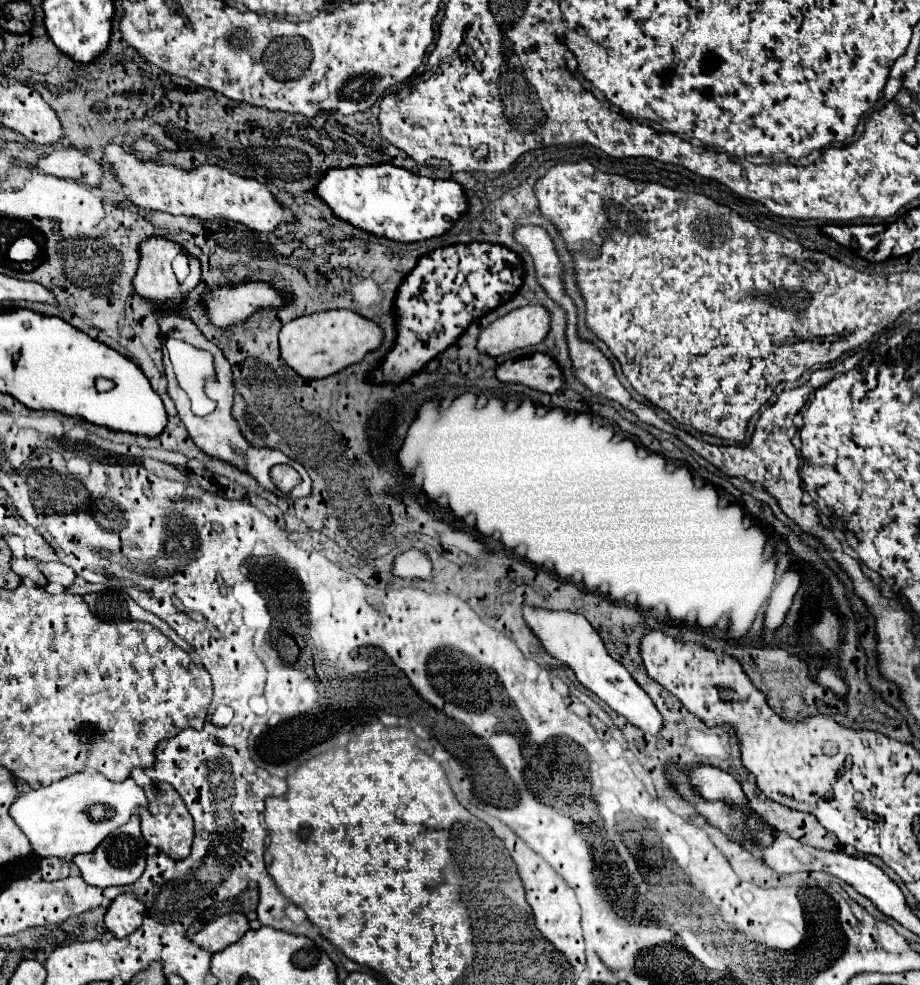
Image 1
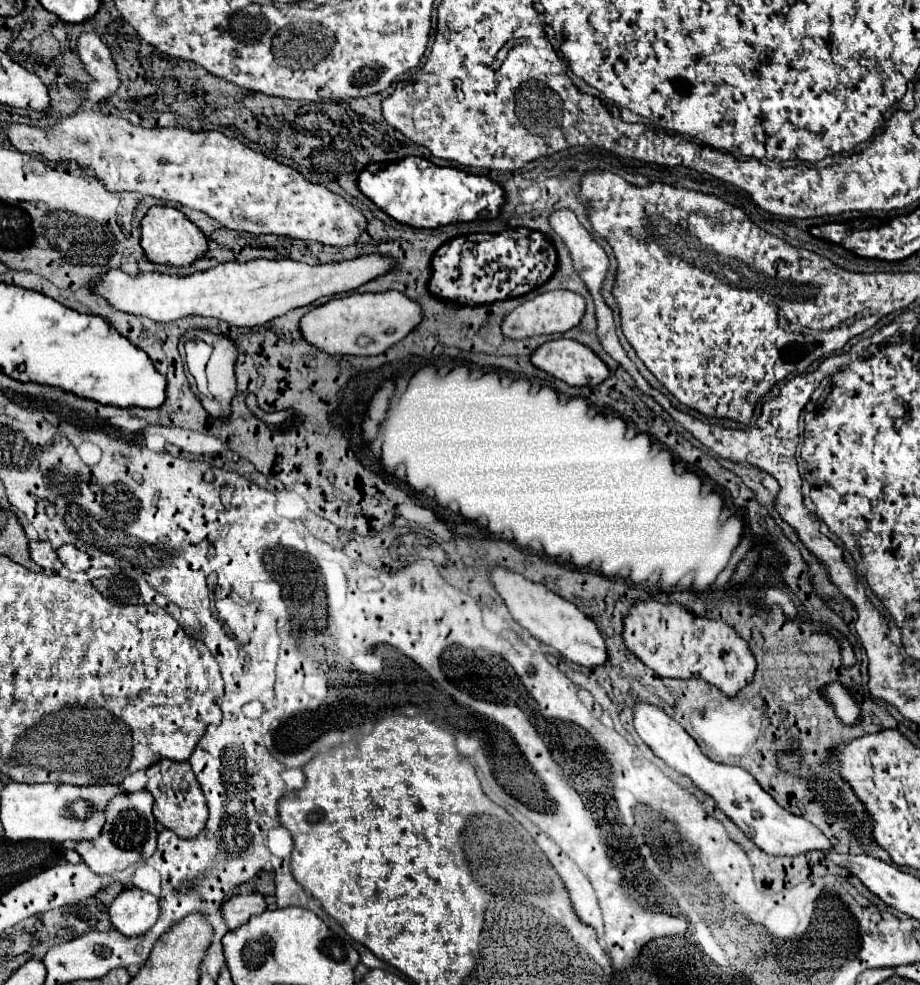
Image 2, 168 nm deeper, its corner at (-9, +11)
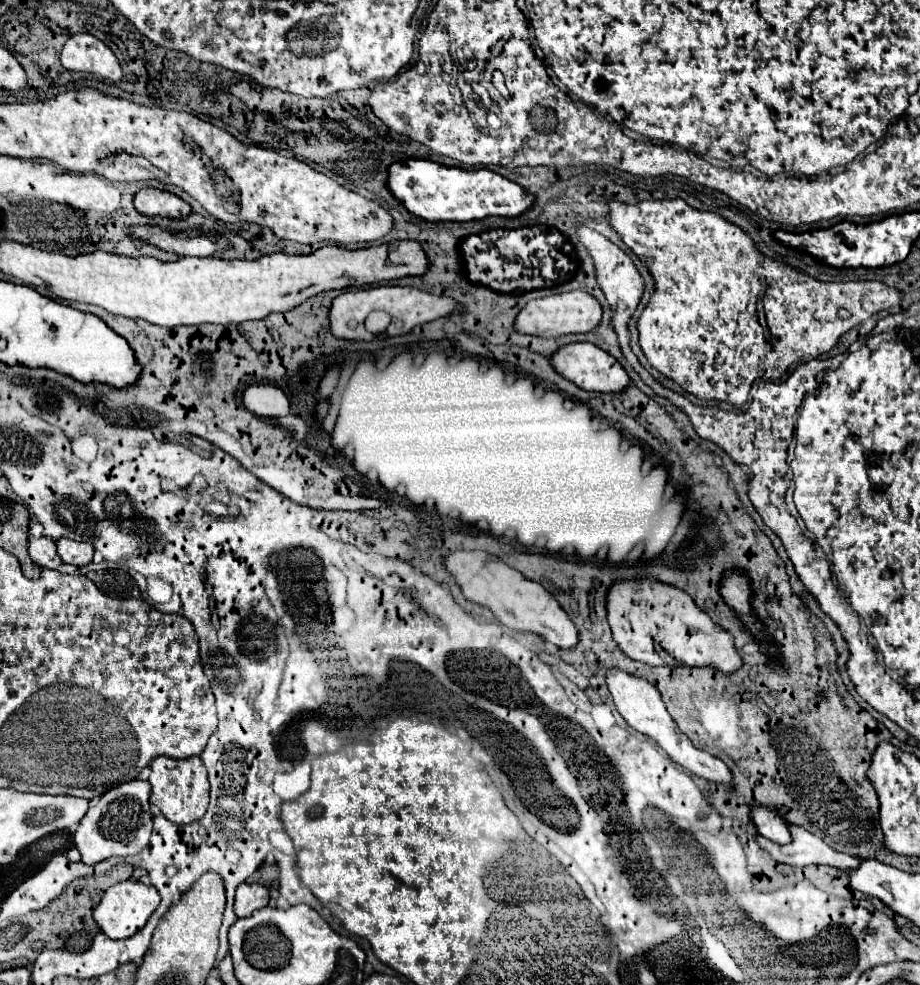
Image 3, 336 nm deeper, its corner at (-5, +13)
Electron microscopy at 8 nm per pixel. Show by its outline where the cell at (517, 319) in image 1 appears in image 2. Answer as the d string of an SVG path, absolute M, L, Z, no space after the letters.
M547 291L537 295L531 301L525 301L523 305L519 305L517 309L513 309L505 321L503 321L503 335L509 339L527 339L527 337L537 337L537 335L561 335L573 327L577 327L585 315L587 303L585 297L573 291Z

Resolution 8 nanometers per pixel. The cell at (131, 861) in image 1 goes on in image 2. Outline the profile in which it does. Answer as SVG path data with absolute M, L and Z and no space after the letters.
M137 791L127 795L117 795L105 809L105 825L97 839L79 841L75 851L87 863L87 867L97 875L109 875L121 871L137 861L143 861L153 855L157 843L155 817L151 813L153 795L149 791Z

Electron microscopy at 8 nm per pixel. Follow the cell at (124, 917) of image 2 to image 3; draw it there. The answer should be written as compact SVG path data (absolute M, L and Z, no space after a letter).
M121 881L113 887L109 887L101 899L101 903L95 907L93 911L93 919L97 921L97 925L101 927L101 931L111 937L111 939L127 939L131 935L135 935L137 931L143 929L143 925L147 923L147 919L151 917L151 913L159 907L159 893L155 887L151 885L143 885L139 881Z

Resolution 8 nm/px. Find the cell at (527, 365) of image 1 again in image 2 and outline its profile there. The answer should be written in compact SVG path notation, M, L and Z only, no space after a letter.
M557 339L541 345L531 361L545 373L575 387L593 387L609 377L609 367L583 343Z

